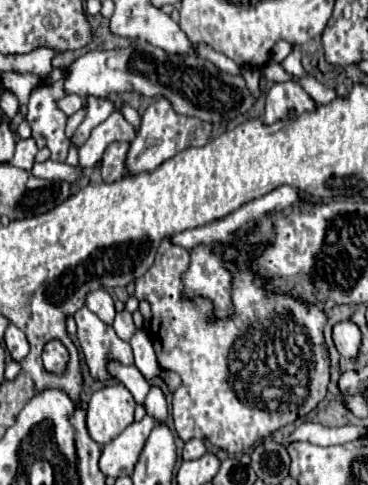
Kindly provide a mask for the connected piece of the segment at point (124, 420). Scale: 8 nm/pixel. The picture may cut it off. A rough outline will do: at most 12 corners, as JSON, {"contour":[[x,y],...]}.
{"contour":[[122,383],[92,393],[86,427],[98,445],[134,421],[136,401]]}

